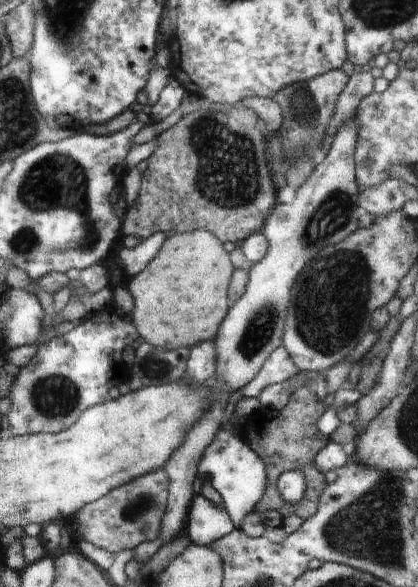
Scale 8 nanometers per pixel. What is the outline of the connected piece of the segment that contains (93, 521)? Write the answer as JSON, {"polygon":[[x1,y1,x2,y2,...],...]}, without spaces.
{"polygon":[[164,469,150,471,138,477,134,483,113,489,78,511,77,530,85,542,92,543,112,555,133,550,144,541,160,536,161,523,167,509,168,475]]}

